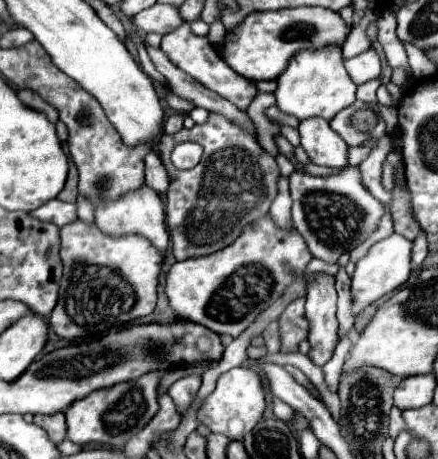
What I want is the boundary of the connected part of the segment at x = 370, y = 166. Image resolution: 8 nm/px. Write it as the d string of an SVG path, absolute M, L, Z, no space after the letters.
M385 134L381 138L375 138L375 148L371 152L371 156L361 162L361 174L363 174L363 184L367 186L367 190L383 204L387 204L391 200L391 192L383 188L381 184L381 164L383 160L387 158L387 154L393 150L393 142L391 142L391 136Z

